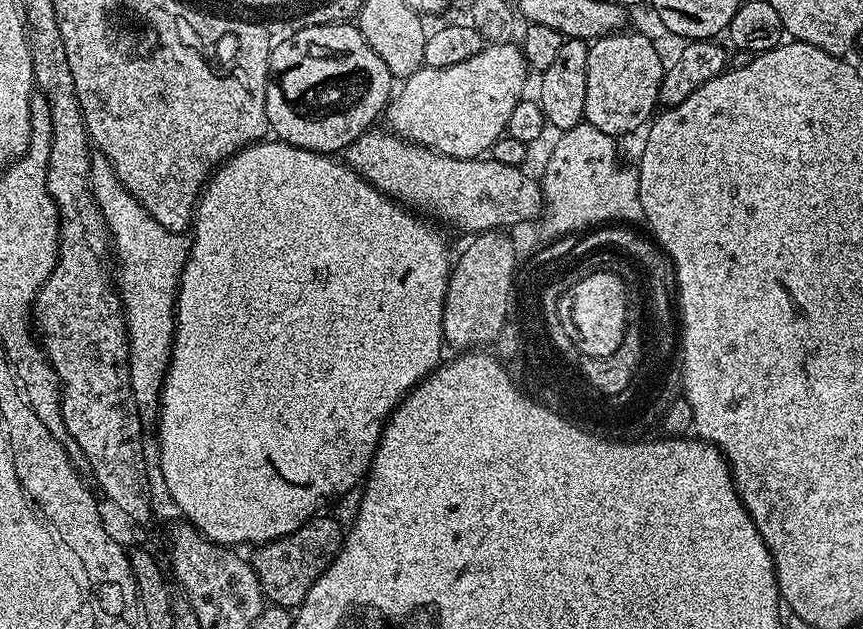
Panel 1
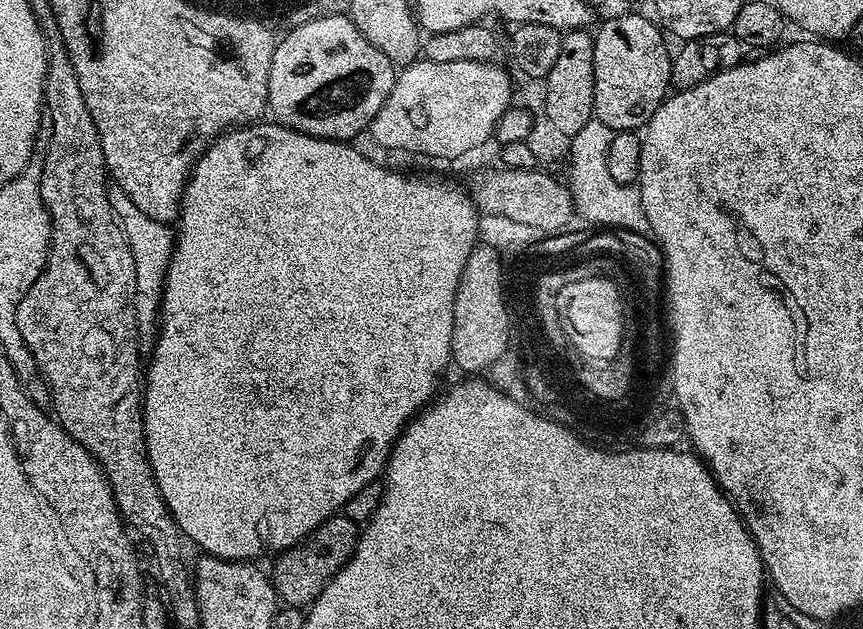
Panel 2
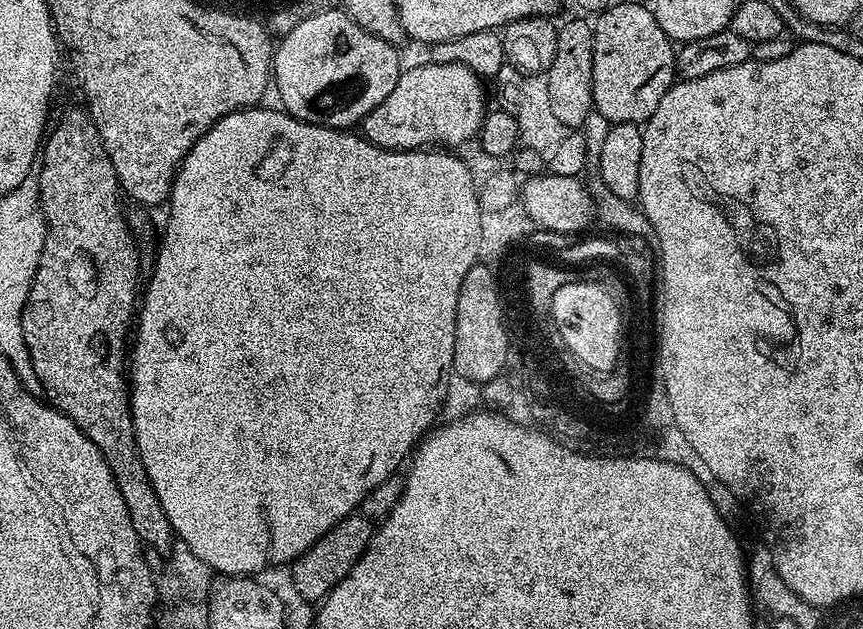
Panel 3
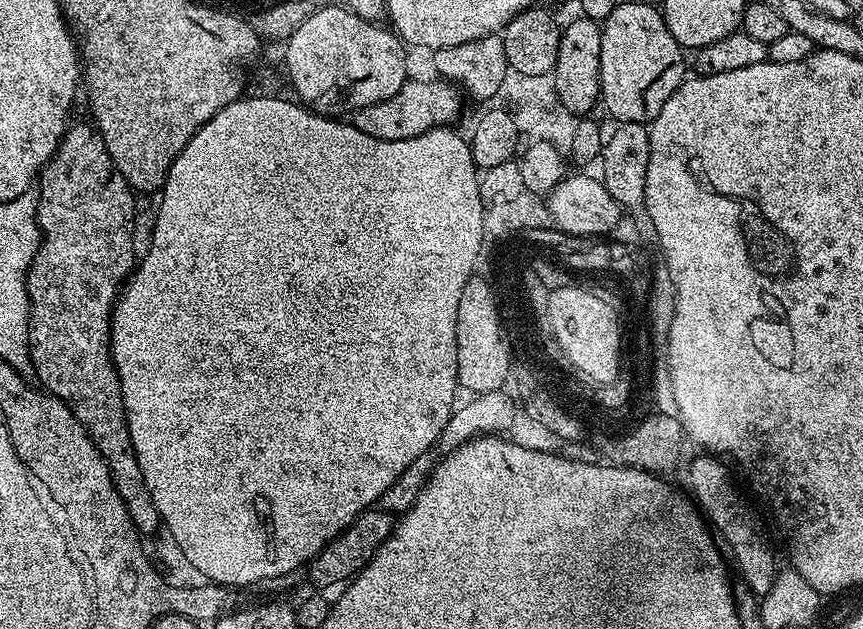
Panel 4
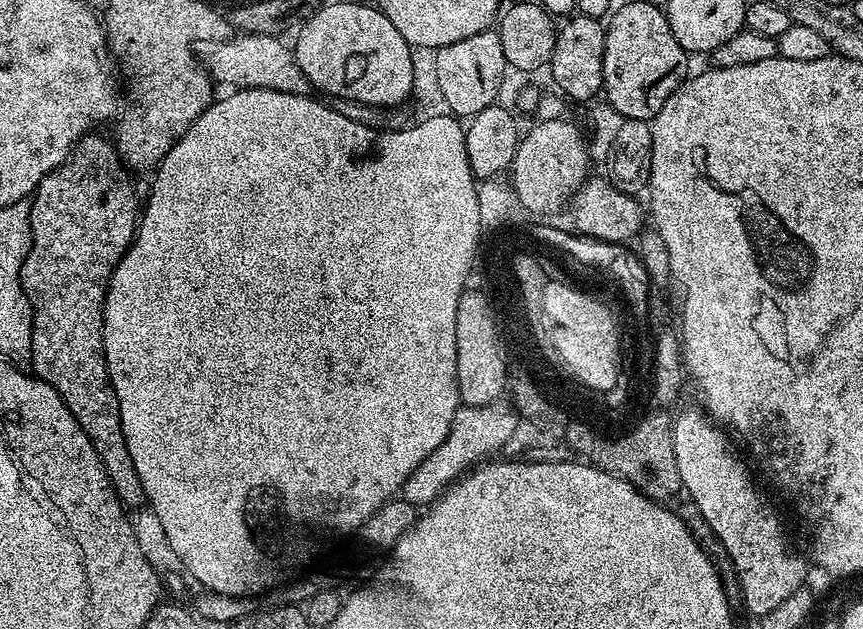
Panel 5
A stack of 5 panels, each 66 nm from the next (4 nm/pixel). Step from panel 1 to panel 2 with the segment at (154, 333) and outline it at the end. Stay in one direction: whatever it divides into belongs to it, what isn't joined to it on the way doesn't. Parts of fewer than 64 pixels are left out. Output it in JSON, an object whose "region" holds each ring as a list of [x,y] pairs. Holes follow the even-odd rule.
{"region":[[[109,187],[108,197],[112,203],[112,211],[124,229],[124,236],[128,239],[130,250],[134,254],[136,267],[136,322],[140,325],[141,337],[148,338],[153,335],[158,324],[160,299],[164,297],[164,279],[168,273],[168,263],[172,257],[174,247],[174,232],[171,227],[138,210],[134,202],[118,187]]]}

